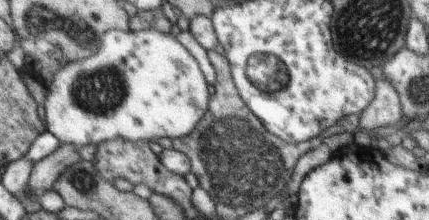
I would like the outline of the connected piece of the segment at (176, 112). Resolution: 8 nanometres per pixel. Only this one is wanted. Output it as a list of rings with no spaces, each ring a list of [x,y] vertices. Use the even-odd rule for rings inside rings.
[[[155,28],[140,31],[112,29],[102,35],[98,50],[90,57],[76,58],[58,67],[44,101],[46,130],[60,144],[100,145],[117,138],[127,143],[156,142],[160,138],[188,136],[204,118],[210,103],[209,84],[206,82],[194,55],[172,33]]]

